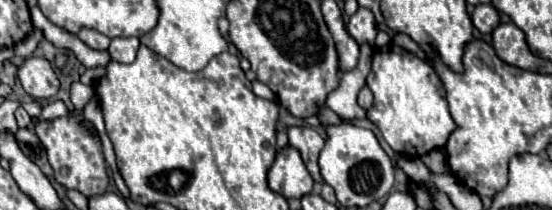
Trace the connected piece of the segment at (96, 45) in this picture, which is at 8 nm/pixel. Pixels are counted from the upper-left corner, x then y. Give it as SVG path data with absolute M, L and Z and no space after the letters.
M81 29L79 33L77 33L77 37L81 39L81 41L85 41L89 47L93 47L93 49L107 49L109 47L109 37L107 35L103 35L103 33L99 33L99 31L95 31L95 29Z

